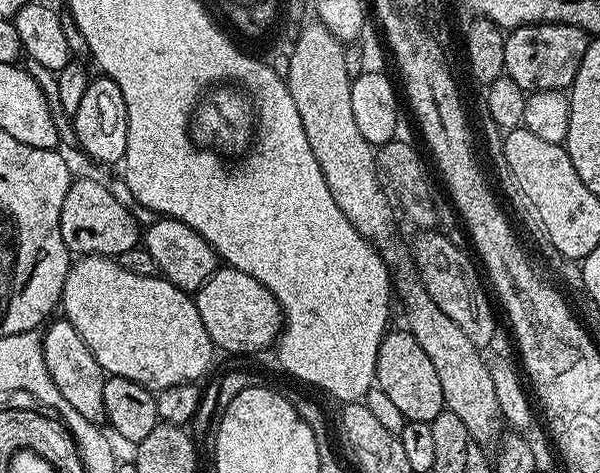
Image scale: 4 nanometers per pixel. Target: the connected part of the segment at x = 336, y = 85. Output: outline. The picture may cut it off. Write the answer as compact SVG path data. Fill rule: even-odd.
M318 20L305 21L300 27L300 35L294 47L294 56L290 57L286 81L290 96L294 96L294 104L298 106L298 116L302 116L302 128L306 128L306 140L310 140L310 148L314 148L314 160L318 160L318 168L322 168L322 176L326 176L326 184L330 184L330 192L338 208L342 208L346 220L350 220L350 224L358 228L360 235L372 243L373 248L384 261L384 265L388 267L395 297L399 305L400 302L404 305L404 314L408 317L406 329L414 336L414 340L418 340L418 344L422 344L426 356L430 356L430 364L434 364L438 372L438 380L442 383L442 396L446 409L454 412L454 416L458 416L458 420L466 424L470 436L474 436L474 440L478 440L480 446L495 447L502 437L502 429L500 430L502 417L498 397L495 396L495 384L491 380L489 363L480 355L483 354L481 347L472 343L470 336L466 336L466 332L462 332L462 328L458 328L458 324L454 324L454 320L450 320L450 316L446 316L446 312L442 312L442 308L434 304L434 300L428 295L428 289L424 287L424 281L416 266L409 243L404 243L396 235L398 214L377 171L377 151L368 143L366 136L362 136L362 131L354 120L354 108L350 105L353 78L347 75L345 69L344 47L345 43L339 42Z

